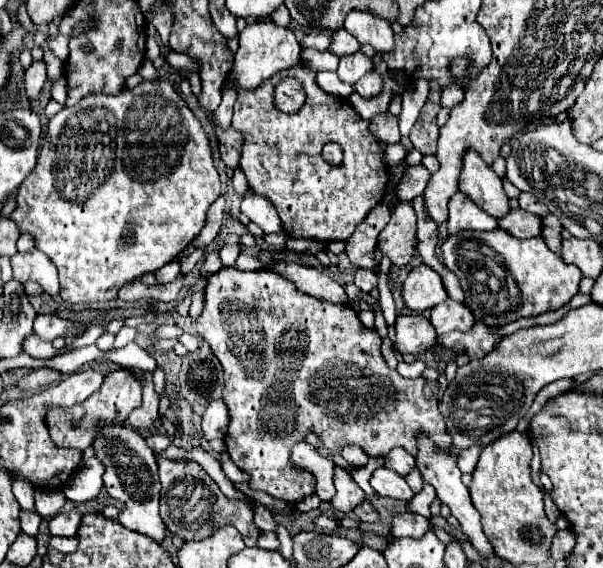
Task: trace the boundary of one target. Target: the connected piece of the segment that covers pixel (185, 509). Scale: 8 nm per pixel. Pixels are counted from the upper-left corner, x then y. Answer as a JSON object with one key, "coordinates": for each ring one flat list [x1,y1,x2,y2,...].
{"coordinates":[[157,460,159,464,159,478,161,478,161,518,167,524,169,532,179,534,183,540,203,540,209,534,213,534,217,528,225,526,225,524,233,524,243,540,245,546,257,546,257,538,259,538,259,528,253,522,253,510,249,506,249,500,229,500,219,486,213,482,213,478,193,460]]}

